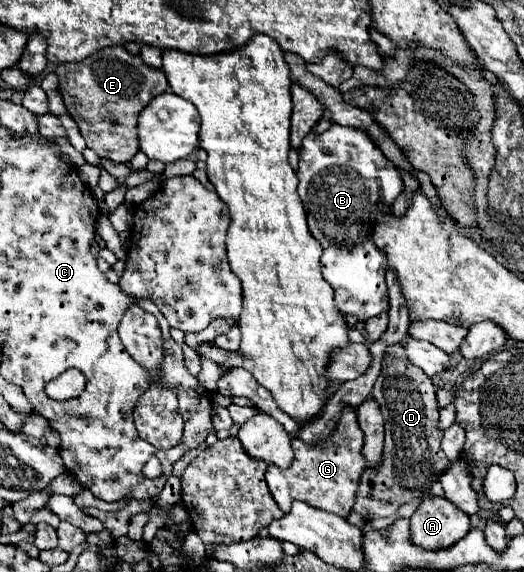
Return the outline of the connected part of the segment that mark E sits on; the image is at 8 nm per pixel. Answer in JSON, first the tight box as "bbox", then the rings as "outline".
{"bbox":[57,47,169,163],"outline":[[[105,47],[81,63],[57,67],[59,93],[89,149],[101,159],[129,163],[137,147],[137,115],[155,97],[169,89],[163,71],[147,67],[141,57],[133,57],[125,47]]]}

